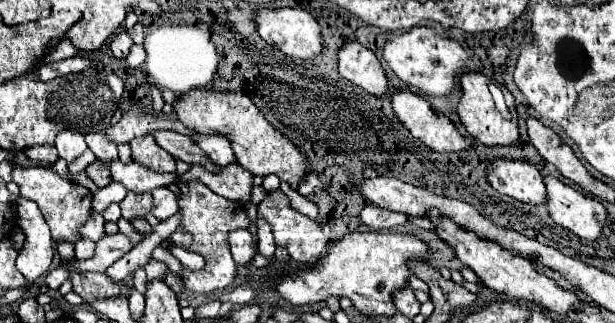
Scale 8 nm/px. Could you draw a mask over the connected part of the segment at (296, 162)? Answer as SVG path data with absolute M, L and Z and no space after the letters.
M189 91L185 95L177 95L173 103L173 111L177 119L185 123L185 127L201 133L201 135L223 135L231 141L231 147L237 155L237 163L245 167L253 175L277 175L281 181L289 183L293 189L299 187L303 177L309 173L307 159L285 135L281 135L273 125L265 121L261 111L253 105L249 97L243 93L221 93L221 91Z

